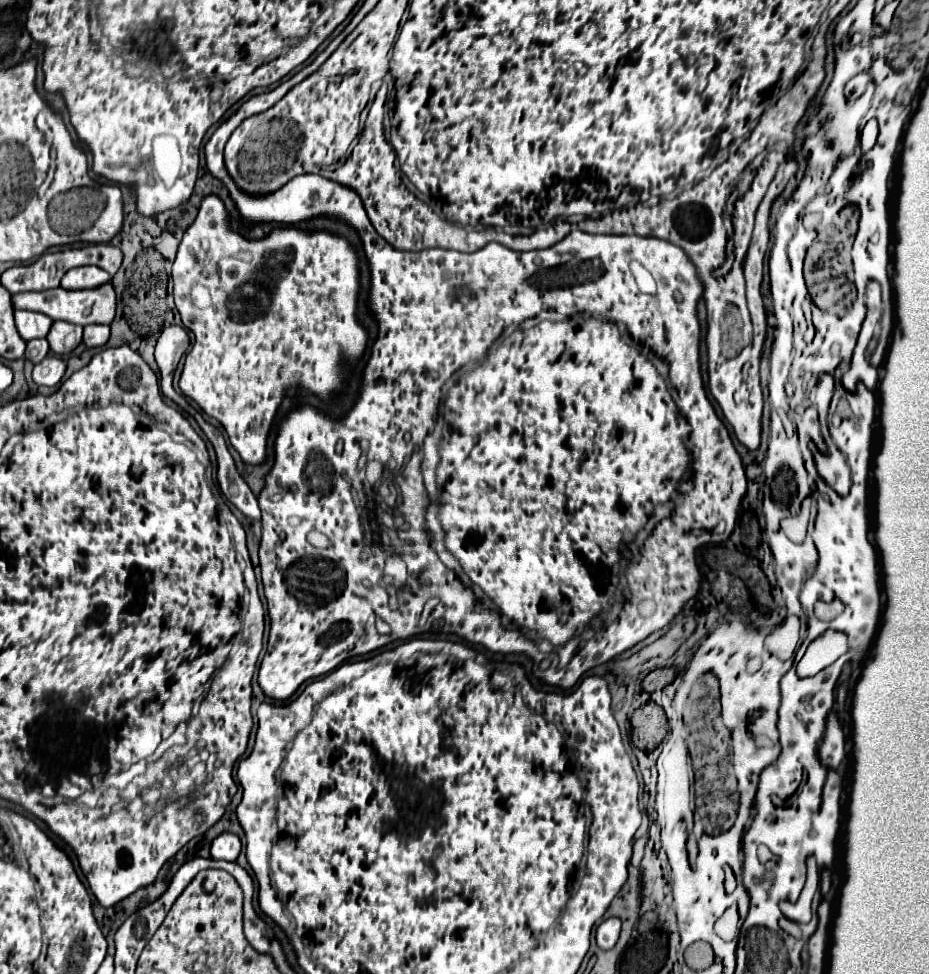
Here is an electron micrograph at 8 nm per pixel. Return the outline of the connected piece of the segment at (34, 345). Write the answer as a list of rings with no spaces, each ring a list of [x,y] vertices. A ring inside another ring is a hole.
[[[32,339],[32,341],[28,341],[26,359],[30,359],[32,363],[40,363],[48,353],[50,353],[50,349],[48,349],[48,341],[46,339]]]

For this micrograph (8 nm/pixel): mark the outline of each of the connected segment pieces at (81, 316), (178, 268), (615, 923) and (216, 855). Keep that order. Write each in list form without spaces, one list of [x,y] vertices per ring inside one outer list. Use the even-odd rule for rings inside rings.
[[[104,283],[96,289],[82,289],[82,291],[66,291],[62,287],[56,287],[48,291],[36,291],[36,293],[16,293],[12,295],[12,303],[16,309],[40,311],[52,319],[70,321],[82,327],[90,323],[112,323],[116,315],[116,293],[112,283]]]
[[[208,195],[198,209],[196,221],[186,229],[186,233],[182,237],[178,257],[176,257],[174,267],[172,267],[172,279],[174,279],[174,299],[176,299],[176,307],[182,315],[182,323],[184,323],[186,329],[190,329],[194,333],[194,339],[196,339],[194,345],[192,345],[192,351],[186,355],[186,361],[184,361],[184,371],[182,371],[182,377],[180,377],[180,389],[186,397],[196,401],[206,415],[214,417],[216,421],[220,421],[224,425],[232,447],[250,465],[258,465],[266,457],[268,431],[270,431],[274,415],[276,415],[276,411],[278,411],[278,407],[284,399],[286,389],[300,385],[302,389],[308,389],[308,391],[316,393],[320,399],[330,399],[334,391],[340,391],[344,387],[346,373],[344,373],[342,361],[356,363],[364,353],[368,335],[366,335],[366,329],[356,321],[358,259],[356,259],[356,251],[348,245],[348,241],[344,237],[336,237],[328,231],[306,233],[306,231],[286,227],[286,229],[274,229],[262,241],[248,241],[242,235],[232,231],[222,201],[216,195]]]
[[[610,917],[598,925],[596,943],[600,949],[612,949],[618,941],[618,935],[620,935],[620,919]]]
[[[222,833],[212,843],[212,859],[224,859],[224,861],[236,861],[240,855],[242,843],[234,833]]]

